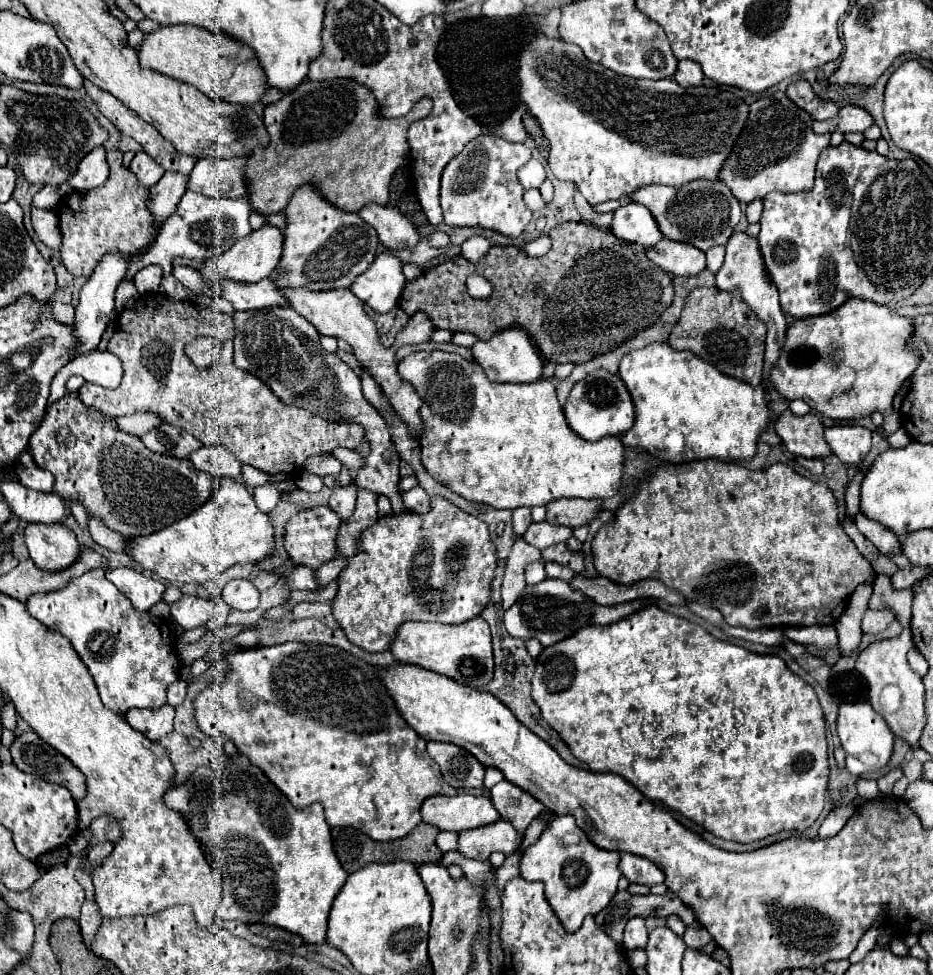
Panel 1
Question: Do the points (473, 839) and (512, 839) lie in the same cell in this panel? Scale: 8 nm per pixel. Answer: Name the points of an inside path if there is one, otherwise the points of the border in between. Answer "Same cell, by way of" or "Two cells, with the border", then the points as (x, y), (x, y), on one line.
Same cell, by way of (494, 832)

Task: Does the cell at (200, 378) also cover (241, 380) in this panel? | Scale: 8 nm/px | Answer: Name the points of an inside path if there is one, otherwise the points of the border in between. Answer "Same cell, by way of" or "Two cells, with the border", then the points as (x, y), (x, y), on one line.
Same cell, by way of (219, 368)

